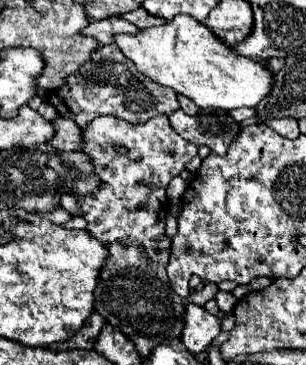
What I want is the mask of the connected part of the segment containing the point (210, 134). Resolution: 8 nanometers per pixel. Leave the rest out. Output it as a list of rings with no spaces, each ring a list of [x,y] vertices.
[[[202,108],[196,116],[188,116],[184,110],[176,110],[170,114],[170,124],[182,138],[198,146],[206,144],[220,156],[228,152],[230,144],[242,130],[240,122],[236,122],[226,110],[216,108]]]

